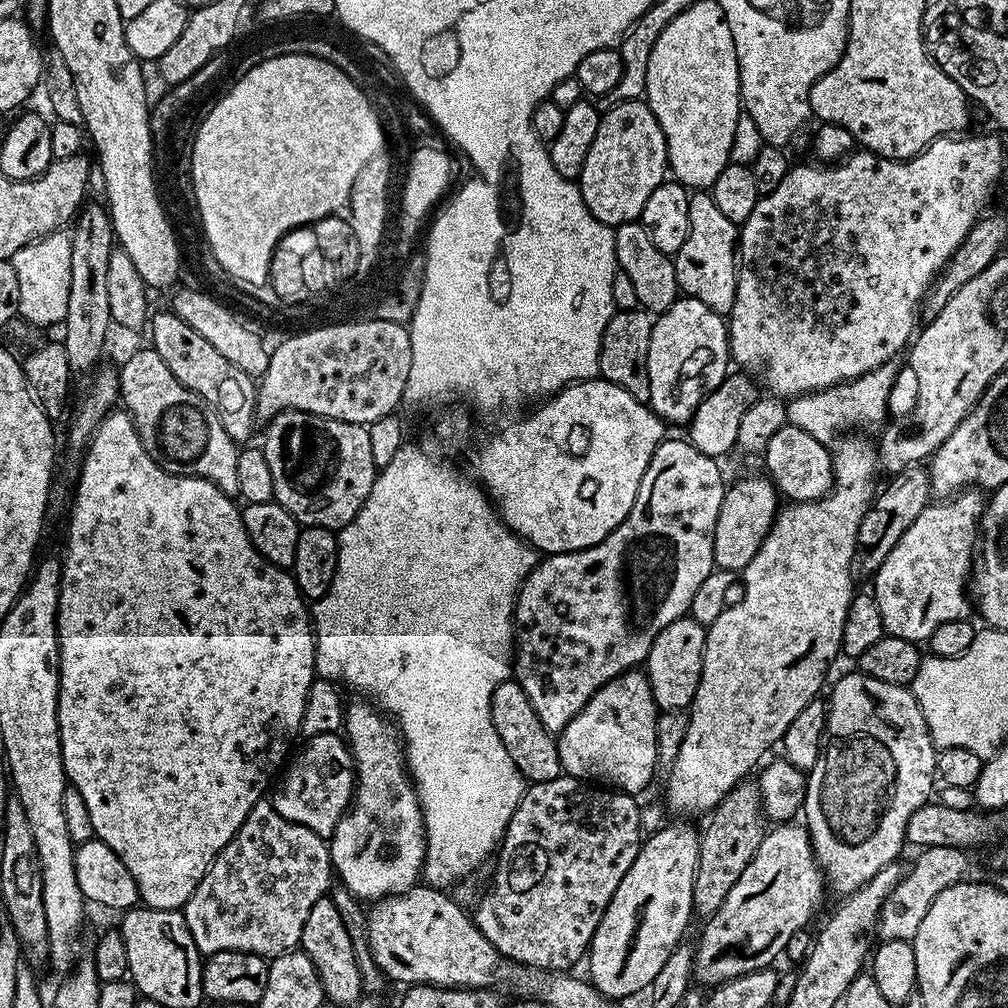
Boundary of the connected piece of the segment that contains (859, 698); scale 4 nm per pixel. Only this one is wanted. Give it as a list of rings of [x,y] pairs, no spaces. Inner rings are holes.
[[[853,670],[833,686],[832,704],[830,700],[826,711],[826,736],[829,741],[836,741],[821,747],[818,762],[807,773],[802,816],[805,816],[804,824],[825,883],[838,896],[845,896],[856,892],[878,871],[900,858],[902,846],[906,844],[905,830],[910,814],[929,803],[938,750],[932,744],[915,694],[905,686],[878,682],[878,678]]]

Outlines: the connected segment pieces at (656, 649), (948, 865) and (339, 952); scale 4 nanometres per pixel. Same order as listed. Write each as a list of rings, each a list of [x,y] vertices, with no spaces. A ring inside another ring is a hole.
[[[686,615],[670,622],[670,626],[666,626],[666,630],[654,638],[654,646],[650,646],[646,661],[646,675],[660,712],[684,712],[691,705],[702,678],[705,635],[705,625]]]
[[[934,846],[925,848],[919,853],[916,865],[905,871],[900,880],[890,890],[890,894],[882,902],[880,917],[876,920],[875,935],[881,941],[900,939],[909,942],[915,941],[918,926],[922,926],[922,918],[926,918],[930,910],[930,902],[946,890],[946,886],[959,884],[965,879],[964,871],[968,864],[964,861],[965,849],[951,848],[950,846]]]
[[[325,894],[321,900],[314,902],[314,906],[310,906],[306,926],[302,926],[299,947],[310,958],[310,962],[314,962],[314,970],[318,970],[318,978],[329,1001],[352,1005],[359,1001],[364,987],[358,974],[358,962],[354,962],[354,946],[350,942],[350,934],[346,934],[342,914],[338,914],[338,906],[334,906],[331,895]]]

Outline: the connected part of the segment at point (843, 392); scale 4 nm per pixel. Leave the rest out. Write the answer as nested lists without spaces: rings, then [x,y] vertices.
[[[887,360],[882,366],[862,374],[856,380],[849,380],[846,384],[835,384],[823,392],[807,392],[805,396],[789,399],[786,404],[788,423],[827,446],[849,430],[864,430],[860,428],[867,424],[882,423],[888,412],[888,399],[892,396],[896,375],[900,372],[898,365],[896,360]]]

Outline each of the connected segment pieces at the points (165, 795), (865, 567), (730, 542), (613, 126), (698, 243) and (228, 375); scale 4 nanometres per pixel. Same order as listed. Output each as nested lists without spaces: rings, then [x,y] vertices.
[[[127,411],[109,412],[96,427],[84,454],[80,481],[76,488],[74,484],[74,495],[70,500],[72,517],[68,520],[68,549],[62,555],[56,615],[60,647],[56,717],[60,727],[62,762],[69,785],[76,788],[78,794],[82,794],[82,802],[86,802],[93,837],[110,846],[110,850],[122,858],[122,863],[126,870],[130,870],[138,886],[143,907],[180,910],[190,894],[194,894],[208,867],[215,862],[216,855],[227,846],[230,838],[234,838],[246,814],[250,814],[253,806],[265,795],[272,775],[281,771],[292,739],[300,736],[306,694],[316,676],[316,637],[310,608],[301,596],[291,571],[274,566],[262,558],[258,550],[254,550],[237,501],[222,494],[214,482],[206,482],[197,476],[175,476],[161,470],[150,454],[146,454]]]
[[[909,466],[903,472],[895,473],[892,480],[882,491],[873,499],[872,506],[864,516],[864,521],[860,527],[860,541],[856,543],[858,553],[858,568],[868,574],[875,573],[877,568],[882,566],[886,554],[914,526],[914,518],[922,514],[922,510],[927,508],[930,503],[930,481],[928,478],[927,467]]]
[[[748,476],[729,487],[722,498],[718,522],[714,526],[714,562],[716,568],[725,568],[733,574],[743,573],[745,566],[762,546],[772,528],[778,511],[778,491],[771,479]]]
[[[643,99],[630,100],[607,109],[601,115],[598,135],[594,138],[594,146],[590,146],[590,154],[586,154],[578,187],[590,214],[598,222],[609,226],[629,224],[631,220],[640,219],[646,198],[650,198],[657,186],[664,183],[668,171],[668,147],[662,126],[658,126],[658,118],[654,118]]]
[[[696,190],[688,197],[690,202],[690,234],[682,242],[682,250],[675,254],[678,286],[684,296],[692,296],[698,302],[710,306],[710,310],[721,314],[731,313],[736,297],[736,274],[738,271],[738,226],[718,210],[711,191]]]
[[[171,310],[165,312],[153,311],[150,316],[150,329],[152,328],[151,347],[156,349],[156,353],[166,362],[170,369],[170,374],[182,382],[194,394],[198,394],[204,399],[205,404],[220,417],[222,426],[226,434],[237,442],[248,442],[252,436],[252,426],[257,425],[256,419],[256,389],[253,377],[247,376],[234,362],[229,362],[227,358],[222,358],[194,326],[182,322],[176,313]]]

